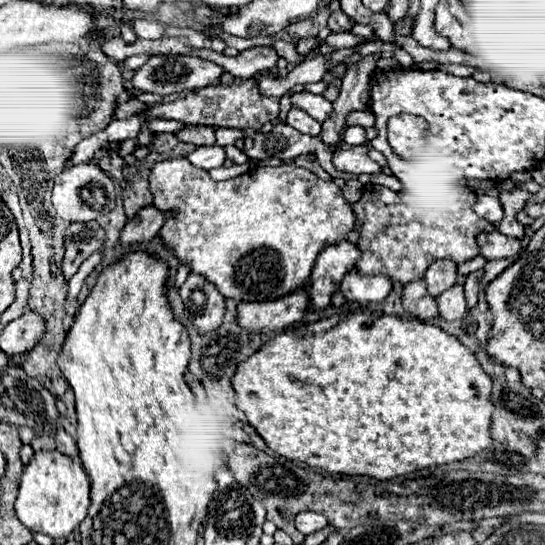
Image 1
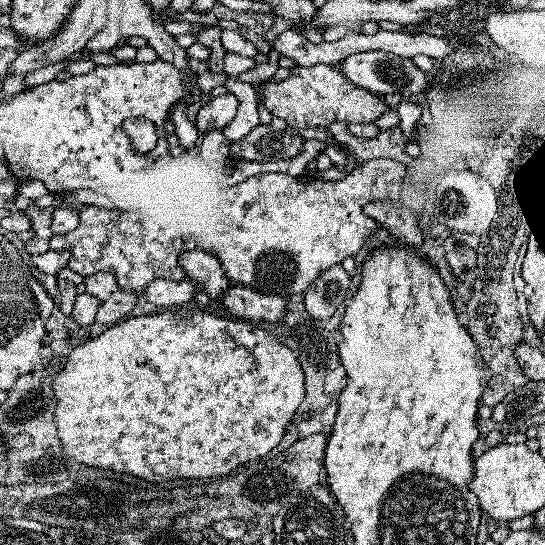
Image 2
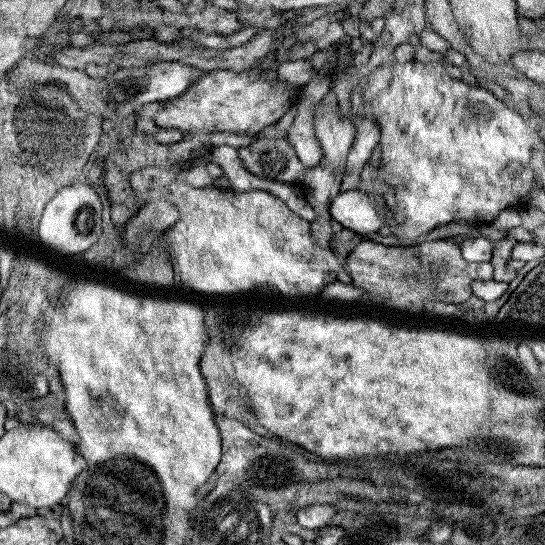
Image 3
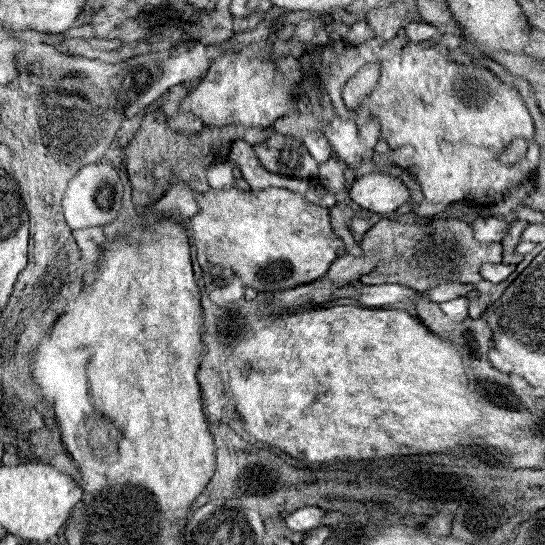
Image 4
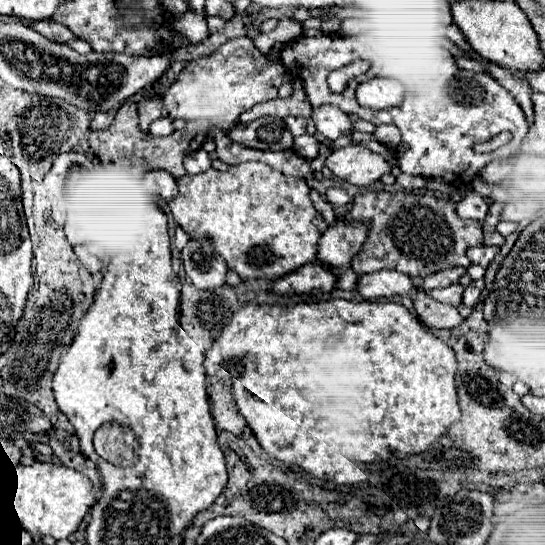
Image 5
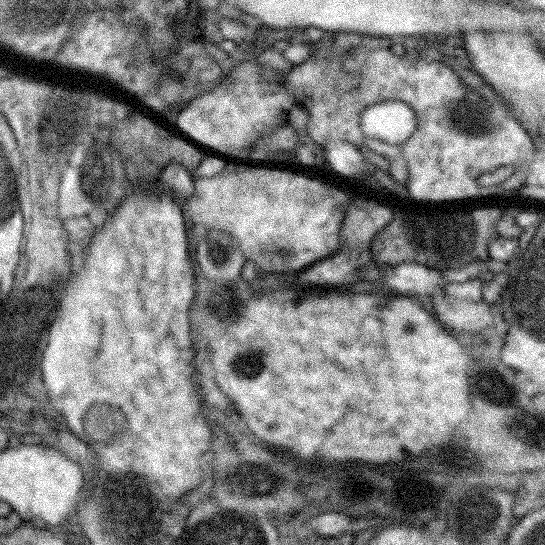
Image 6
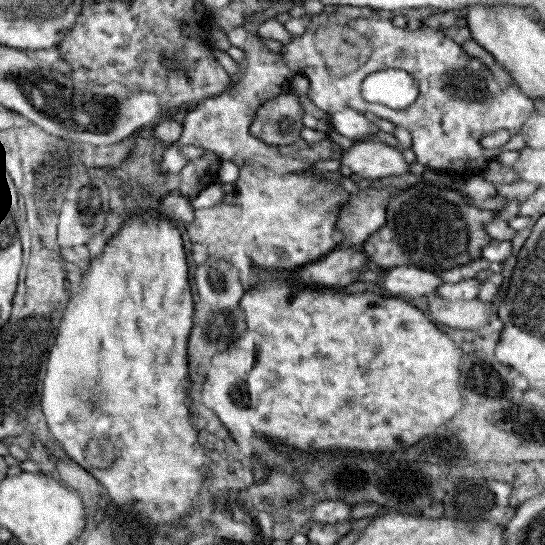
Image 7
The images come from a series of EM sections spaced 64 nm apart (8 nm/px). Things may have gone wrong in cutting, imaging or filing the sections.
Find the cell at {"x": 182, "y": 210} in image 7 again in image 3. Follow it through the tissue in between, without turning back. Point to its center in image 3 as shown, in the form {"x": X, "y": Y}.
{"x": 160, "y": 214}

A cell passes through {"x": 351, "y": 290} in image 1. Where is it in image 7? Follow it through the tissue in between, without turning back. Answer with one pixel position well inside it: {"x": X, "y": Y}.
{"x": 404, "y": 284}

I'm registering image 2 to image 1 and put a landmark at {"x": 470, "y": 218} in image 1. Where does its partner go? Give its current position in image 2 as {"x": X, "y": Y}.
{"x": 81, "y": 232}

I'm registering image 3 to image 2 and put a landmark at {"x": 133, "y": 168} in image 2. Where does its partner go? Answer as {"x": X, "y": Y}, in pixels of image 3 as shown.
{"x": 406, "y": 203}

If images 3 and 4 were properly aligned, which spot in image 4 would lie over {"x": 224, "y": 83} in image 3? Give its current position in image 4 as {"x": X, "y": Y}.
{"x": 237, "y": 66}

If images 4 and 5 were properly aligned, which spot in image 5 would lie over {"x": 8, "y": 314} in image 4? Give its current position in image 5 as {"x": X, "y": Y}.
{"x": 26, "y": 334}

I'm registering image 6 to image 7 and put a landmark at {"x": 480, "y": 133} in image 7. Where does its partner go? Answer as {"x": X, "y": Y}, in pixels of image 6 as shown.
{"x": 477, "y": 170}

